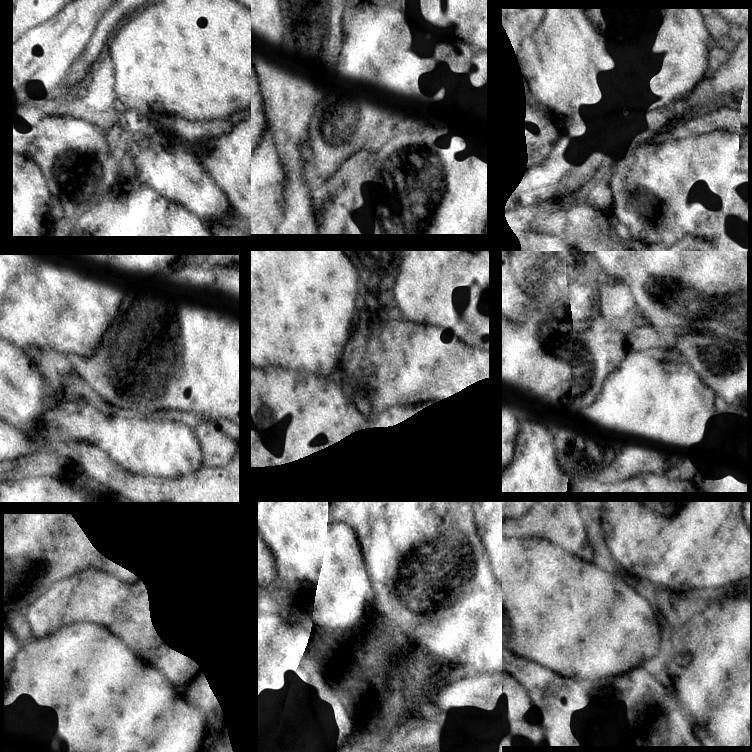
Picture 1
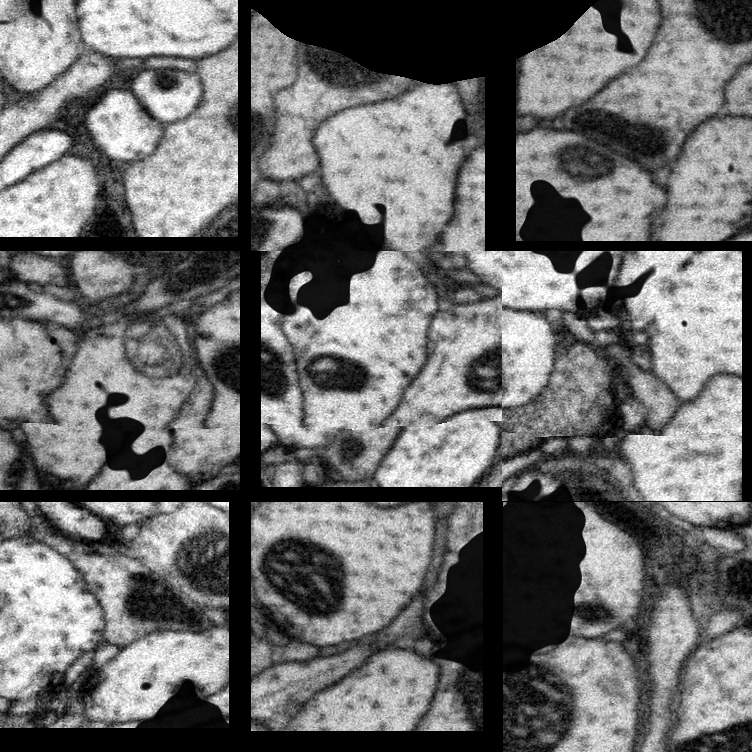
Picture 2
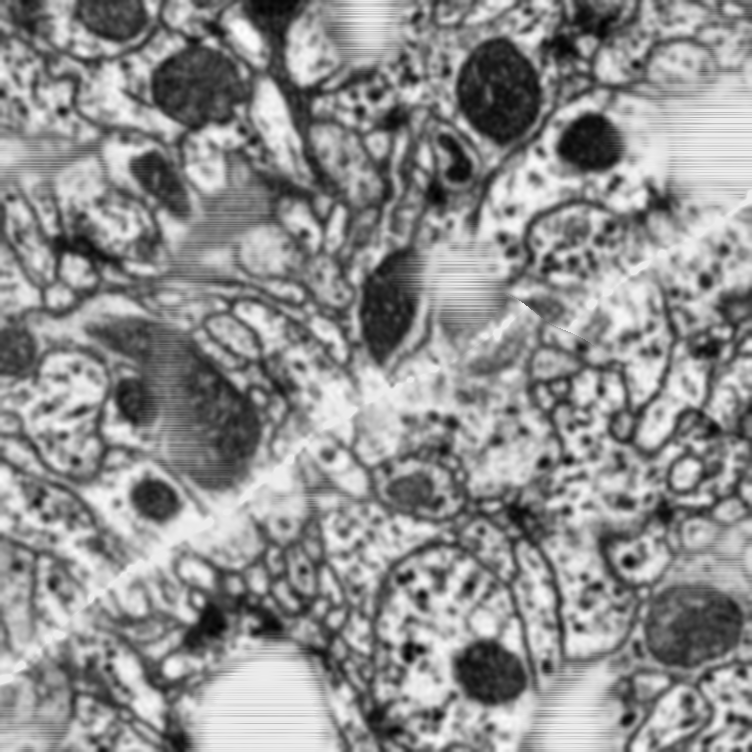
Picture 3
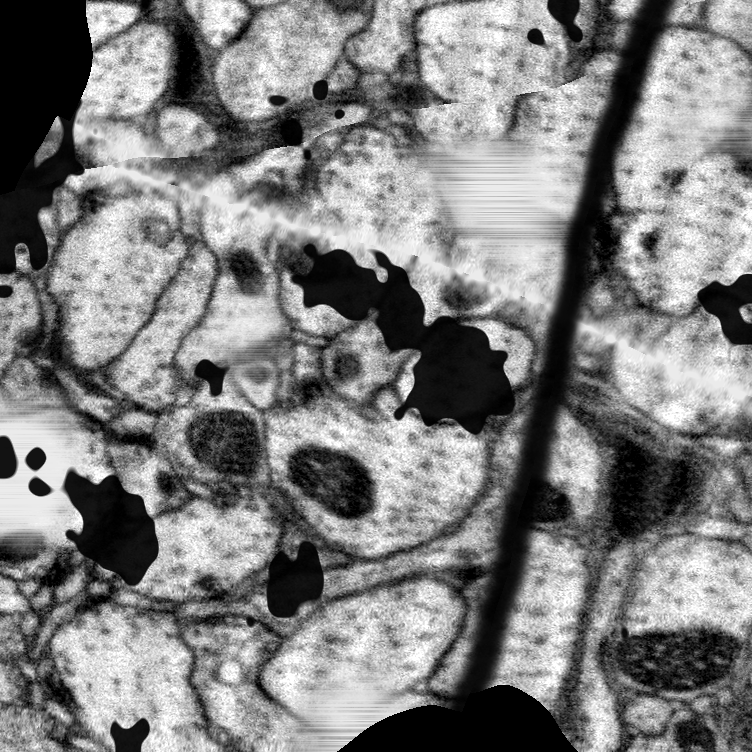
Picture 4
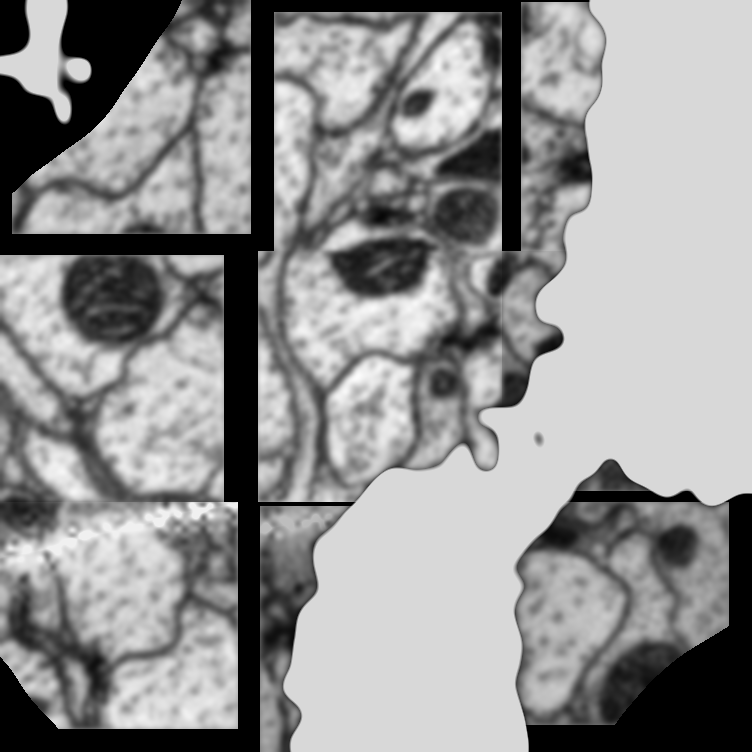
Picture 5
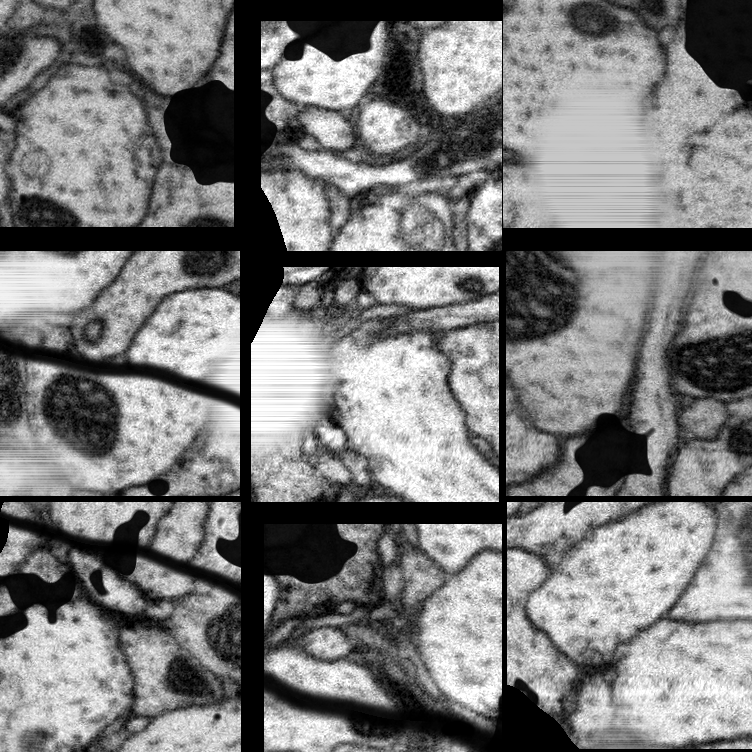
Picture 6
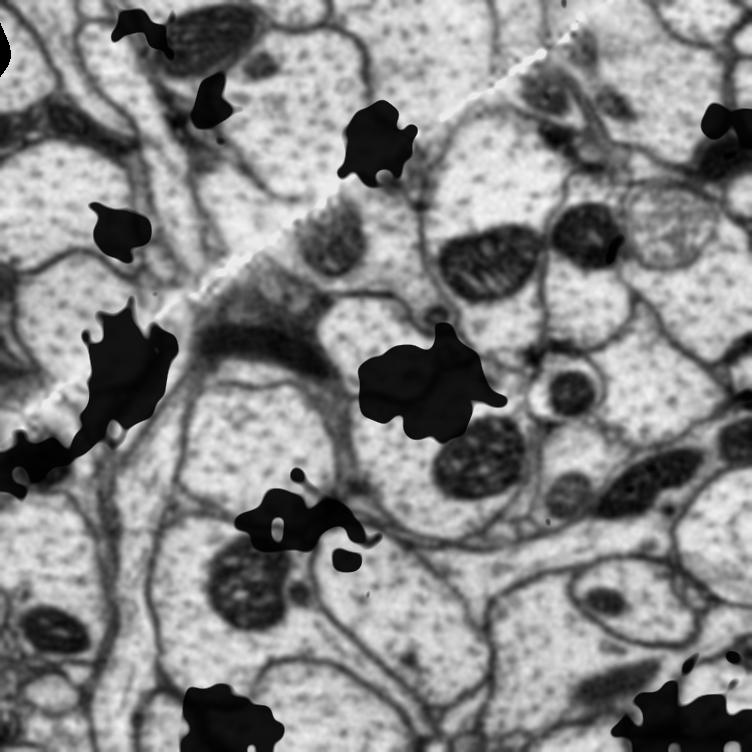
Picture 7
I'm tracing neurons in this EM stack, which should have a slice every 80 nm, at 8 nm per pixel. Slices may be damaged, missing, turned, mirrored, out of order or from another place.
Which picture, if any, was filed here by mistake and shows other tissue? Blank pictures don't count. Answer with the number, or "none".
3

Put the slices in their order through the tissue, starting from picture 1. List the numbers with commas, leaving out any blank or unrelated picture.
1, 7, 5, 2, 6, 4

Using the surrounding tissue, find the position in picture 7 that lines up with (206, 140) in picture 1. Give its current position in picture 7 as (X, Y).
(3, 341)

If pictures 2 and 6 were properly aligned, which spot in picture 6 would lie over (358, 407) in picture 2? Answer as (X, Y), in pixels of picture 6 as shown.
(75, 273)

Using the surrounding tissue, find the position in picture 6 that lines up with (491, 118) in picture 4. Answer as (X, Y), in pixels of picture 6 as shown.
(203, 51)

